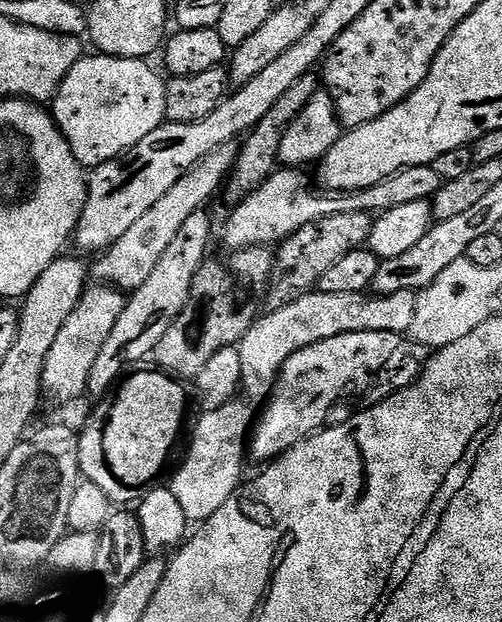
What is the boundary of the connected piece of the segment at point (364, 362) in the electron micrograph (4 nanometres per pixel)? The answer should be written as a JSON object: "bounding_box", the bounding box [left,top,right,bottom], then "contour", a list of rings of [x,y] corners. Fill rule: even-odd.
{"bounding_box":[251,329,400,461],"contour":[[[358,329],[327,337],[291,353],[251,432],[252,458],[254,455],[257,459],[272,461],[322,430],[330,422],[329,414],[334,413],[337,398],[362,388],[368,375],[390,359],[400,337],[396,331]]]}

